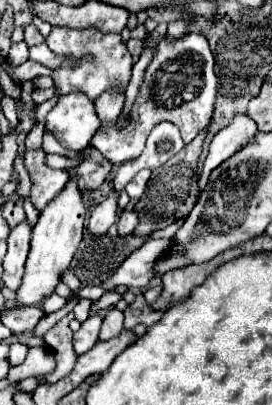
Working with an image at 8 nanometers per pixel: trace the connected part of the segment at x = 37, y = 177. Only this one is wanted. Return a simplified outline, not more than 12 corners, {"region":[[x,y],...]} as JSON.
{"region":[[26,150],[31,202],[41,212],[69,182],[45,166],[45,152]]}

